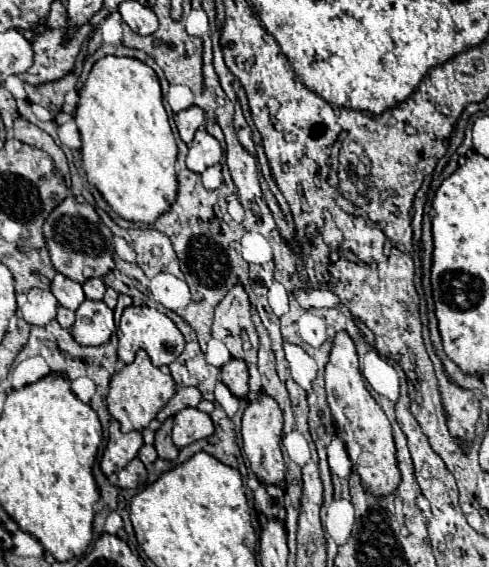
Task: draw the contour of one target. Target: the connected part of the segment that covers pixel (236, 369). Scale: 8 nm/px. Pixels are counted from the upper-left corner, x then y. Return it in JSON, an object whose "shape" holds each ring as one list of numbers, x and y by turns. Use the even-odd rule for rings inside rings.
{"shape":[[232,358,226,366,222,366,222,382,236,398,246,398,248,394,248,366,242,360]]}

